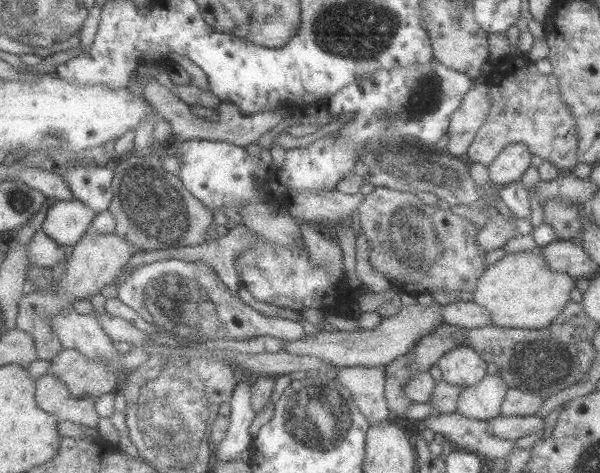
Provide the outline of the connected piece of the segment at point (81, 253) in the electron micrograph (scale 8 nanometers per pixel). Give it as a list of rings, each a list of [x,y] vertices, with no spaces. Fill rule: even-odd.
[[[92,226],[74,246],[72,255],[65,265],[66,271],[61,273],[60,284],[52,286],[52,290],[46,290],[46,292],[35,291],[33,294],[24,295],[20,302],[17,328],[26,330],[35,338],[39,359],[55,360],[64,350],[61,340],[50,325],[52,316],[71,309],[71,304],[77,300],[91,299],[98,295],[105,286],[113,283],[133,260],[133,256],[137,256],[141,252],[143,252],[142,248],[132,245],[116,232],[103,234]]]

